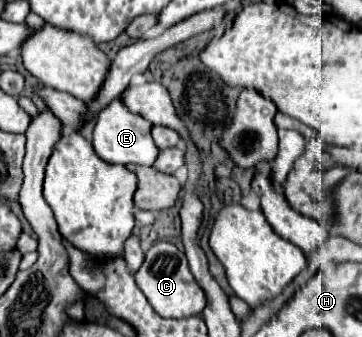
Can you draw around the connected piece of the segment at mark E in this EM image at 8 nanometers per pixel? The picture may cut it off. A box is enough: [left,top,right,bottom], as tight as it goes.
[92,96,158,166]

